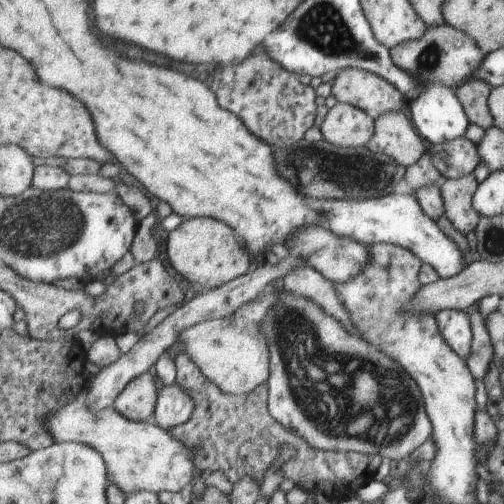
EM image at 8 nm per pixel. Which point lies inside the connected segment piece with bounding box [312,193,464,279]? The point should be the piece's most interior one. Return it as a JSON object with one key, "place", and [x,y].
{"place":[395,218]}

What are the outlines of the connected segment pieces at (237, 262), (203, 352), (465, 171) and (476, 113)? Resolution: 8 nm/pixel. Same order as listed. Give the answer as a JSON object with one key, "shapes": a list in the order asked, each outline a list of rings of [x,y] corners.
{"shapes":[[[[215,218],[183,219],[168,238],[168,258],[172,267],[201,290],[215,289],[247,275],[253,259],[247,252],[249,250],[243,250],[235,236],[235,230]]],[[[269,288],[230,317],[194,325],[179,337],[186,344],[186,353],[220,390],[228,394],[247,395],[270,381],[270,347],[260,327],[277,303],[278,292],[277,288]]],[[[455,138],[428,148],[428,156],[442,179],[457,179],[472,173],[481,161],[475,145],[465,138]]],[[[469,78],[455,88],[467,118],[482,129],[493,125],[489,112],[490,87],[481,80]]]]}

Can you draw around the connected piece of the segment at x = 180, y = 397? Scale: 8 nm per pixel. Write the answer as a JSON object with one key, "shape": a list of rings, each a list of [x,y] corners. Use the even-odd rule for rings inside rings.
{"shape":[[[174,382],[170,386],[163,386],[159,391],[158,404],[152,422],[171,432],[174,427],[187,424],[195,409],[194,399],[191,399]]]}

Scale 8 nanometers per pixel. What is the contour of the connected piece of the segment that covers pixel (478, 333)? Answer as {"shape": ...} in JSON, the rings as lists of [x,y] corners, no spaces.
{"shape":[[[477,303],[467,309],[467,314],[469,314],[472,338],[470,352],[465,359],[465,364],[474,379],[482,380],[492,358],[492,345],[484,326],[484,320],[478,312]]]}

